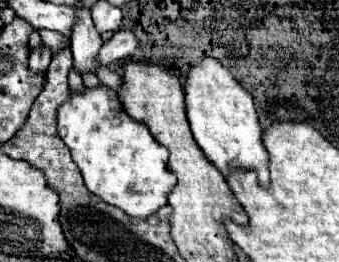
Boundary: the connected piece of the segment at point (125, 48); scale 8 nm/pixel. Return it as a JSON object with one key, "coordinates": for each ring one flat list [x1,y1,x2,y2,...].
{"coordinates":[[117,30,109,42,101,48,101,60,109,64,109,60,119,60,131,56,139,50,139,38,131,30]]}

